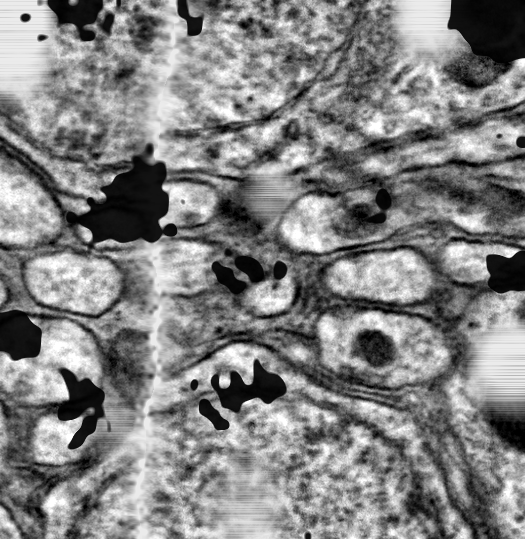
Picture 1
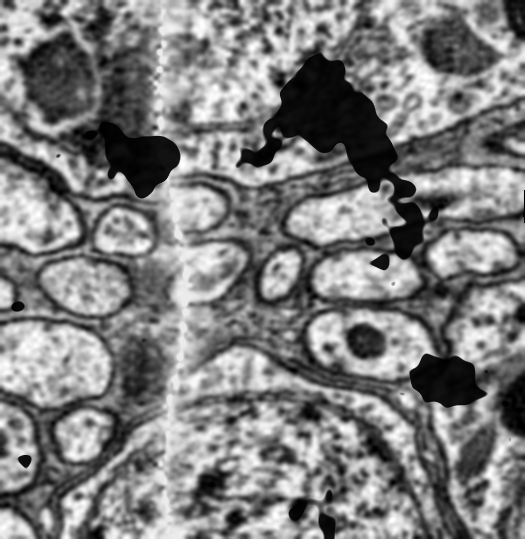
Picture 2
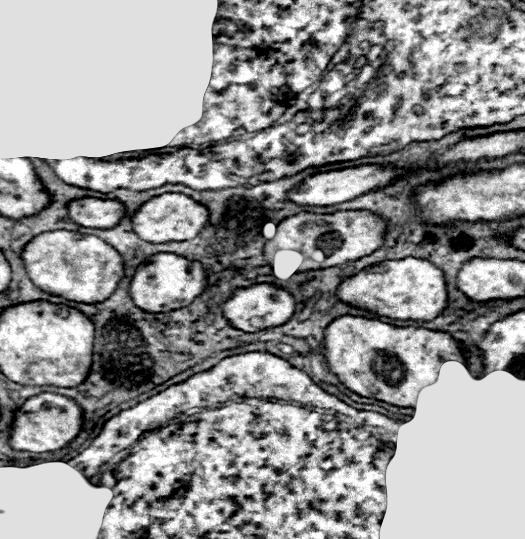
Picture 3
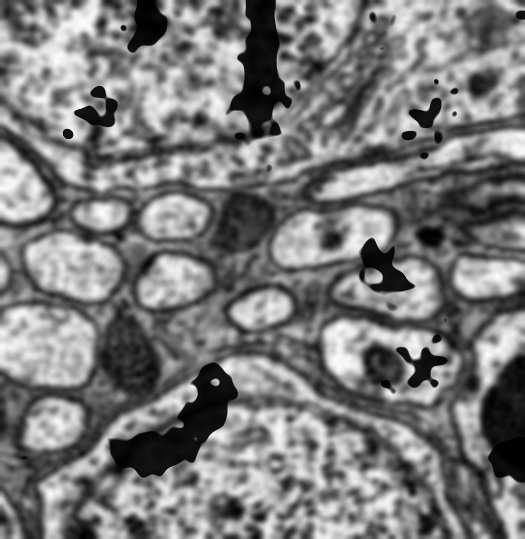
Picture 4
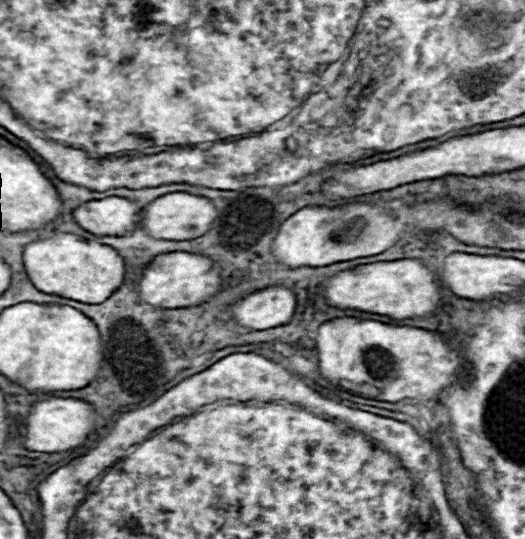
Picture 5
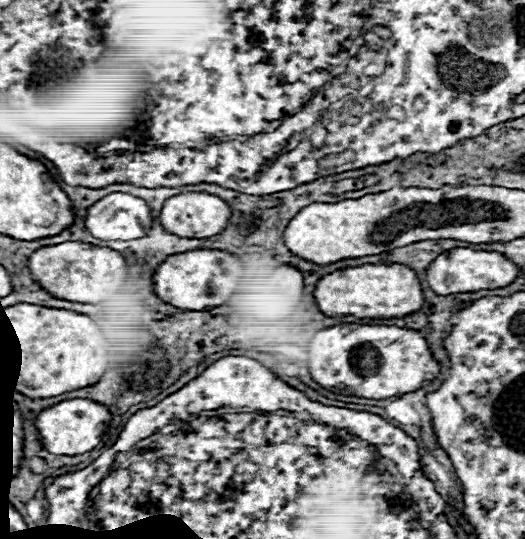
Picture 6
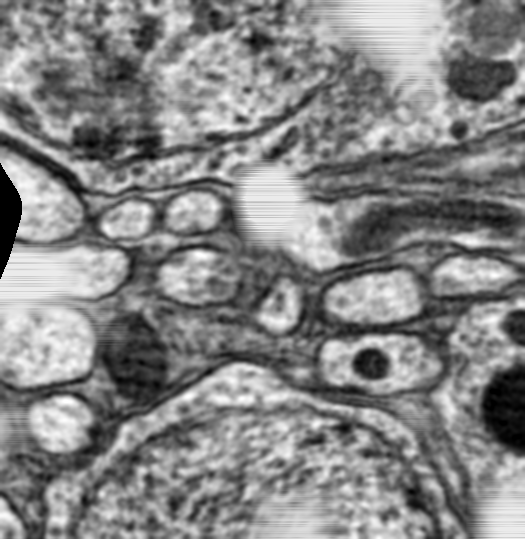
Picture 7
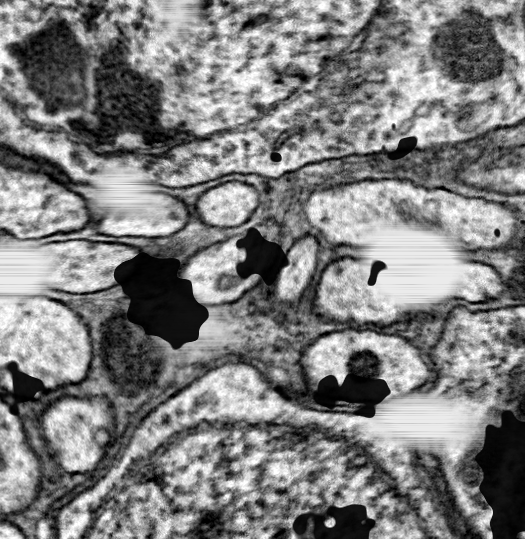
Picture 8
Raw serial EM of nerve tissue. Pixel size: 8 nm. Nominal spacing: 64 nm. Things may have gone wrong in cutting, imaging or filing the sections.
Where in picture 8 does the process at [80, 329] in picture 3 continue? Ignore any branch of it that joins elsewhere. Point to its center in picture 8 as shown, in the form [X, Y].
[21, 339]

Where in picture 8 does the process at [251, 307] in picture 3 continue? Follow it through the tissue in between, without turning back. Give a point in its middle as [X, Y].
[295, 273]

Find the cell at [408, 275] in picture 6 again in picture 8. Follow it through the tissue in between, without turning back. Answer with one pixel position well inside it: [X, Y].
[354, 292]

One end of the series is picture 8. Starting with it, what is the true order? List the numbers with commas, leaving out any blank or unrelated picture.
8, 2, 6, 7, 1, 5, 4, 3

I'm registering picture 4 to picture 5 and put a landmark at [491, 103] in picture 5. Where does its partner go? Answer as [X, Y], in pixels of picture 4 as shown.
[491, 103]

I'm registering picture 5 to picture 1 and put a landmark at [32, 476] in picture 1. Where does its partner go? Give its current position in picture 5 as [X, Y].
[33, 464]

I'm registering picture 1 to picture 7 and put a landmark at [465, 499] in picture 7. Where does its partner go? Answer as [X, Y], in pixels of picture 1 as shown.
[467, 496]

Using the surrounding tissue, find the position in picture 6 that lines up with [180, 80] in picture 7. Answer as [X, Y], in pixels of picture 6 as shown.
[176, 72]

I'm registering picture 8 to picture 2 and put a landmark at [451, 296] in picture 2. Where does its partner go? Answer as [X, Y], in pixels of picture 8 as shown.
[443, 320]

